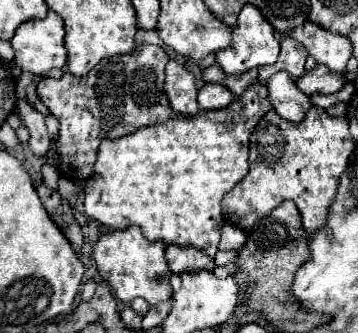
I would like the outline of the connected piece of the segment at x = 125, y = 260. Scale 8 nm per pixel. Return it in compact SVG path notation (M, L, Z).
M130 226L126 230L116 230L112 234L100 236L98 244L94 246L94 260L96 260L98 272L114 290L118 300L132 302L134 298L144 298L148 304L156 306L172 296L170 268L166 264L164 244L150 242L142 234L140 226Z

